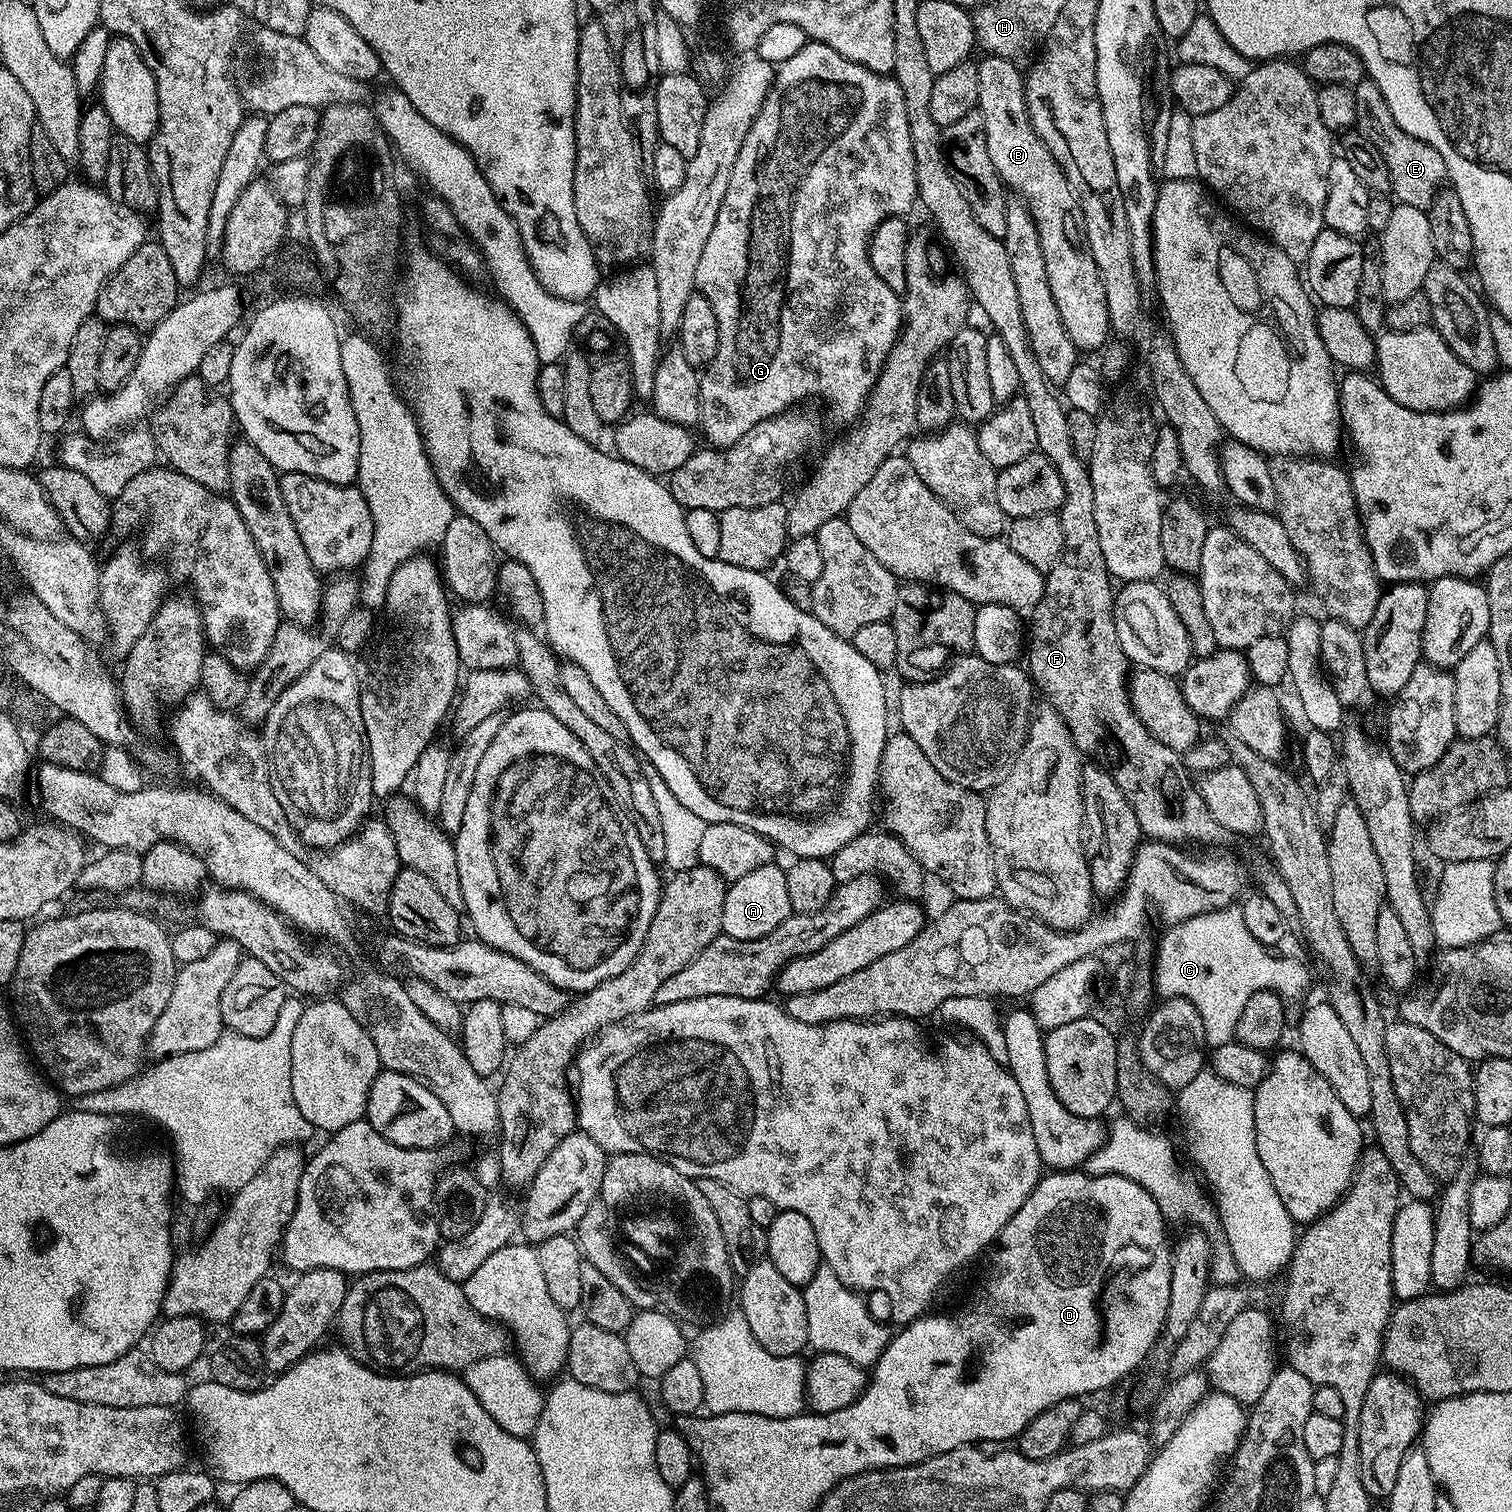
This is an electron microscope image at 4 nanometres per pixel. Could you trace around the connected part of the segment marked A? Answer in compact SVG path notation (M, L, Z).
M773 862L766 866L758 866L758 870L750 870L750 874L742 874L742 878L731 881L727 885L722 906L721 933L739 940L753 940L770 934L777 926L782 926L788 916L793 915L790 906L790 894L786 887L786 871Z

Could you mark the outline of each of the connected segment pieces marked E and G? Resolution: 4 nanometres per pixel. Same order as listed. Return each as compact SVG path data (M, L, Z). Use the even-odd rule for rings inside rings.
M1361 80L1355 85L1354 91L1358 130L1376 147L1378 154L1386 158L1386 170L1390 170L1392 183L1391 195L1406 206L1428 209L1448 174L1448 168L1442 162L1442 154L1438 154L1438 150L1434 150L1434 146L1424 140L1406 134L1406 130L1394 122L1394 114L1390 114L1390 106L1386 106L1386 98L1382 98L1382 90L1378 90L1373 80Z
M817 40L804 44L802 50L798 50L798 54L794 54L794 58L786 58L786 62L782 62L775 69L772 86L766 94L764 105L758 110L754 122L746 134L746 142L742 142L742 146L738 150L738 162L734 162L734 170L730 174L730 186L726 186L726 198L722 198L722 206L718 210L714 230L710 230L710 238L702 250L702 259L698 262L696 291L702 293L706 302L710 302L710 306L714 306L714 318L718 318L718 354L714 354L714 358L707 368L703 369L700 378L700 422L698 428L699 431L704 431L704 436L708 439L705 441L711 447L721 450L728 448L734 442L738 442L738 438L742 438L742 434L746 434L746 430L750 430L750 426L758 426L758 422L771 420L778 413L789 411L793 406L799 405L796 404L799 400L808 400L811 396L821 396L828 403L829 410L840 420L852 422L859 417L860 413L864 411L865 402L868 401L868 393L872 391L874 382L882 370L884 359L890 354L894 342L900 336L900 329L904 327L904 305L901 297L894 290L890 290L890 286L886 286L886 282L882 282L882 278L878 278L878 274L868 257L868 242L872 238L872 231L883 220L891 216L908 214L908 211L912 208L912 203L915 205L917 200L916 179L914 178L914 146L910 146L910 122L906 122L906 102L902 102L902 86L898 86L896 79L883 72L870 70L858 62L850 62L846 58L842 58L842 54L838 54L838 50L830 50L830 46L826 46Z

